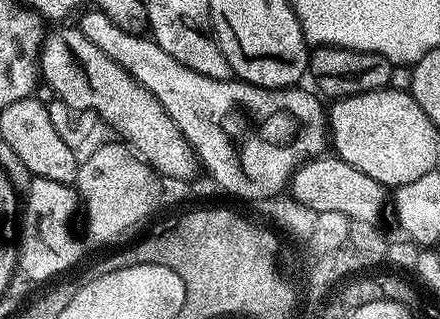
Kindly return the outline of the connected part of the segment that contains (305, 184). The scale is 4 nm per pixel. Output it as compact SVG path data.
M331 153L300 163L289 180L289 195L300 208L308 207L312 213L318 213L322 207L336 207L337 213L343 213L351 220L376 222L383 207L383 194L383 184L373 181L373 177L361 173L361 169L353 169L353 165Z

